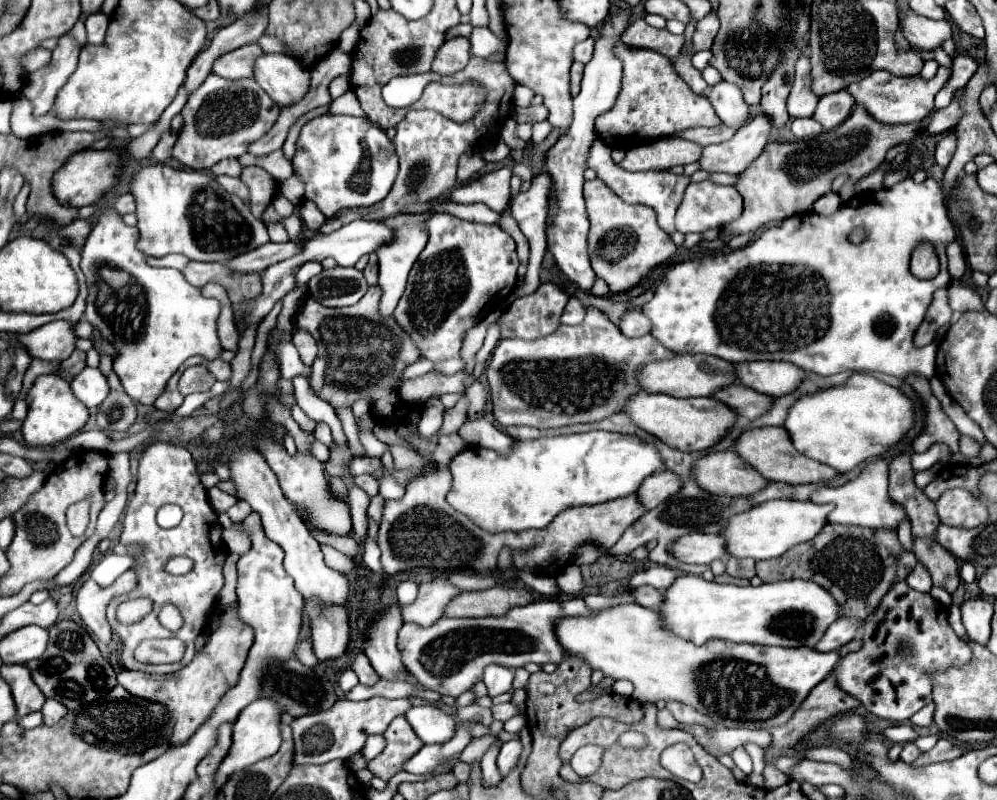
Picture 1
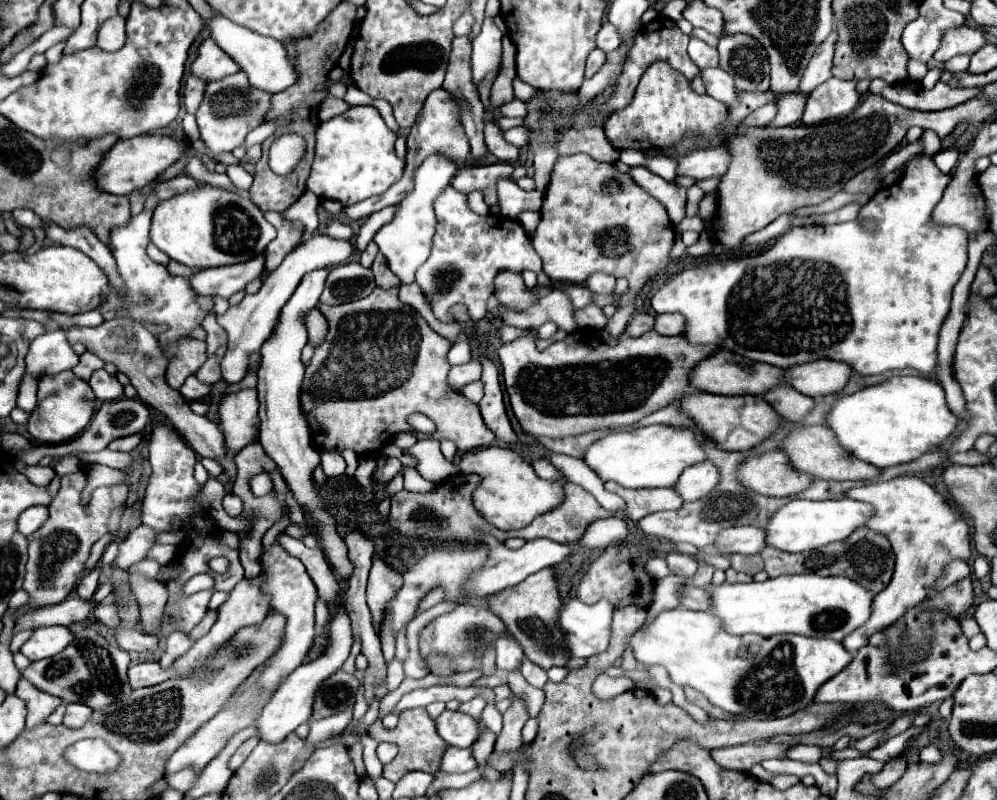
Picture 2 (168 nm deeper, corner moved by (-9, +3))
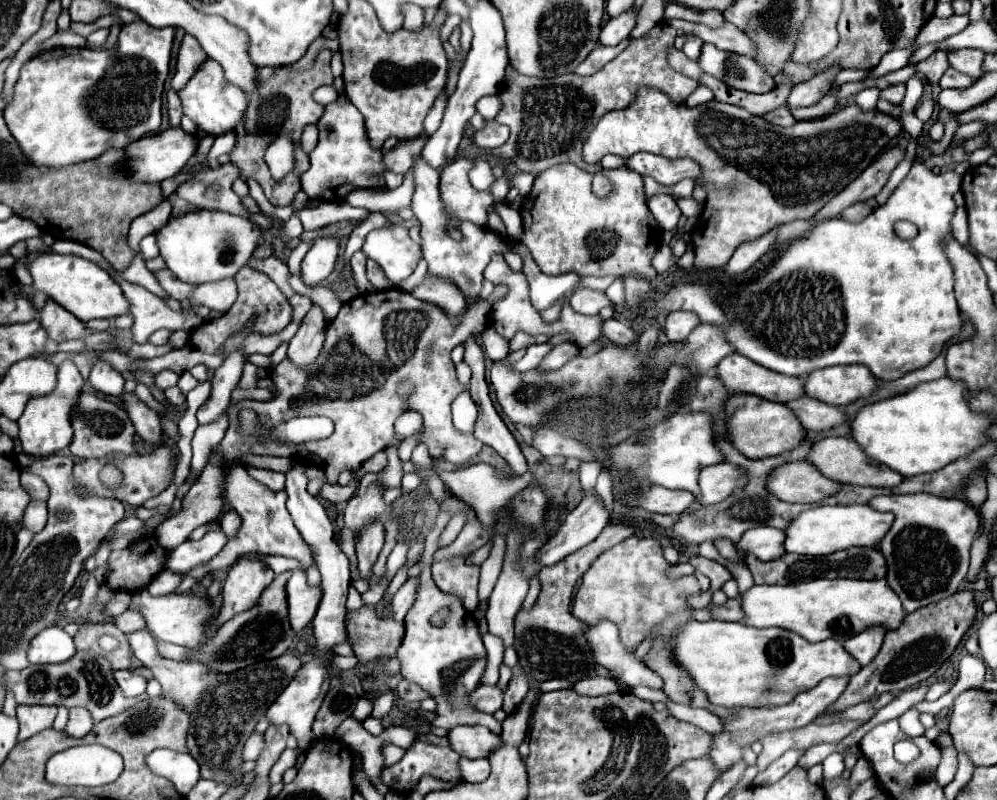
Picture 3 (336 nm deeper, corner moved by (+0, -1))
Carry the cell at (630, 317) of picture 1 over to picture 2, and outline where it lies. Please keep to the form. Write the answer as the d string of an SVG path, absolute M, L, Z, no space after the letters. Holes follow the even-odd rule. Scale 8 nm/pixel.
M660 314L656 318L654 330L660 334L684 334L686 320L680 314Z

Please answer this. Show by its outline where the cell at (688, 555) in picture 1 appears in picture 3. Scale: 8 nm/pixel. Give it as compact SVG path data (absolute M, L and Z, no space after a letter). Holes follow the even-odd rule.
M759 526L747 530L741 540L737 542L737 548L745 554L753 554L759 560L775 560L785 554L783 550L785 532L769 526Z

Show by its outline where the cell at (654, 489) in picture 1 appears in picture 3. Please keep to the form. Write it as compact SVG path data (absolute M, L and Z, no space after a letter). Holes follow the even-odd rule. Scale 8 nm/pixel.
M727 462L703 468L699 476L697 502L703 506L721 502L725 500L725 496L729 496L729 492L733 492L741 484L745 484L745 472Z

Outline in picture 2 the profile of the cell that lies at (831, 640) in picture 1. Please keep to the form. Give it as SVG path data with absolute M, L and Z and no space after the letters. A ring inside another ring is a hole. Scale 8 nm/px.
M902 476L890 482L872 482L860 488L852 488L848 496L860 502L868 502L876 508L876 516L874 520L870 520L868 528L884 534L890 540L892 552L896 556L892 580L882 592L878 592L870 620L856 628L856 632L846 636L846 640L842 640L844 648L850 654L856 654L858 648L868 644L868 638L874 632L890 628L906 614L906 610L930 598L936 588L936 580L944 574L944 568L952 560L968 562L972 558L974 546L970 524L964 514L952 504L952 500L936 492L922 478Z

